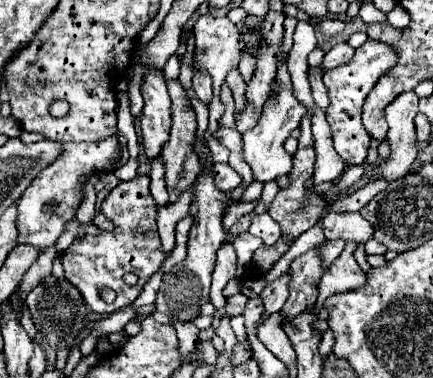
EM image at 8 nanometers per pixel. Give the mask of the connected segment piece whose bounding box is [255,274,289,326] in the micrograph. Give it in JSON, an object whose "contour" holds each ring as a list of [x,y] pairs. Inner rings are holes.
{"contour":[[[285,274],[283,278],[271,282],[271,284],[263,290],[261,298],[263,298],[263,304],[265,304],[265,312],[263,312],[261,320],[255,322],[255,326],[261,326],[271,314],[275,314],[275,312],[279,312],[279,308],[283,308],[285,300],[287,300],[287,278],[289,278],[289,274]]]}

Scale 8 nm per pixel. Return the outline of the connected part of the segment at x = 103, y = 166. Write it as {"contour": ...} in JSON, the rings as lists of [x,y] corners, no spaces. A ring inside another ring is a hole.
{"contour":[[[115,136],[101,140],[101,144],[65,142],[63,154],[51,166],[39,172],[39,176],[27,186],[27,190],[17,200],[17,244],[31,244],[35,248],[53,246],[83,200],[83,176],[89,176],[91,172],[111,170],[117,152],[119,142]]]}

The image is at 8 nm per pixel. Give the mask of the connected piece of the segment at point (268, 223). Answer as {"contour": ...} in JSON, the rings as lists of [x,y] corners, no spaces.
{"contour":[[[269,214],[253,216],[249,232],[255,234],[255,236],[259,236],[263,240],[263,244],[267,244],[267,246],[275,244],[281,238],[281,228],[279,228],[279,224],[275,220],[271,220]]]}

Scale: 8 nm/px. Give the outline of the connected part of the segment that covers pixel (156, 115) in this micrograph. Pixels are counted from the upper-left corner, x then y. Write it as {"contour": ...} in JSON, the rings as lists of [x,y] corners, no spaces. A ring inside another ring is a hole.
{"contour":[[[149,72],[145,76],[141,92],[145,100],[145,108],[141,114],[143,152],[153,162],[161,156],[161,148],[169,140],[171,130],[171,98],[163,80],[163,72]]]}

